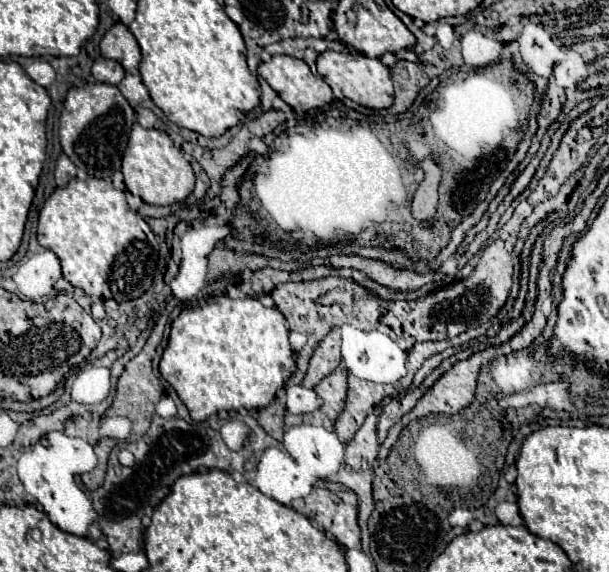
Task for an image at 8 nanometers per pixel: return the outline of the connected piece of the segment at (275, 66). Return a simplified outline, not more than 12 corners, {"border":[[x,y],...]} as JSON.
{"border":[[273,56],[257,72],[295,110],[335,100],[299,58]]}

